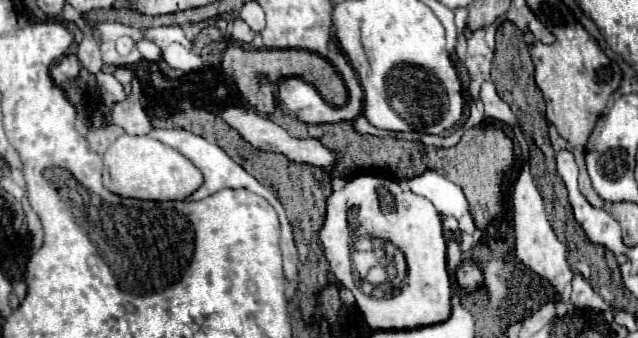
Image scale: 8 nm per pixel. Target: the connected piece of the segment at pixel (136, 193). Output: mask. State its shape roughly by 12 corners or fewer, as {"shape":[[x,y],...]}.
{"shape":[[120,135],[103,185],[122,197],[184,199],[202,183],[176,149]]}

